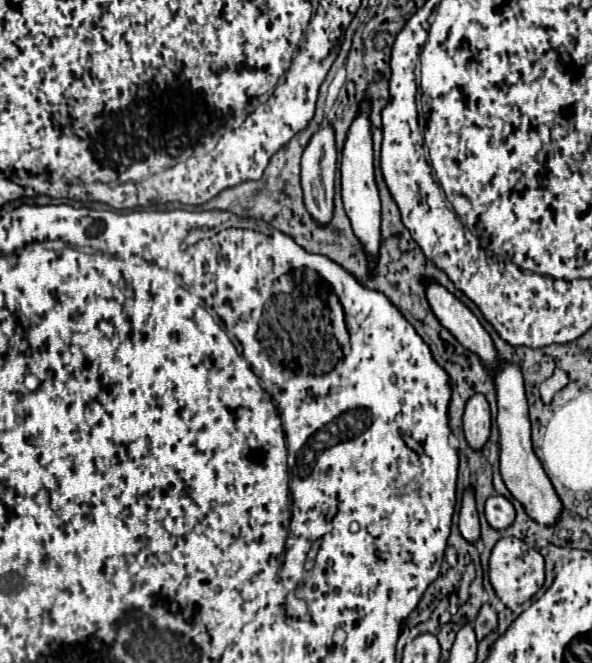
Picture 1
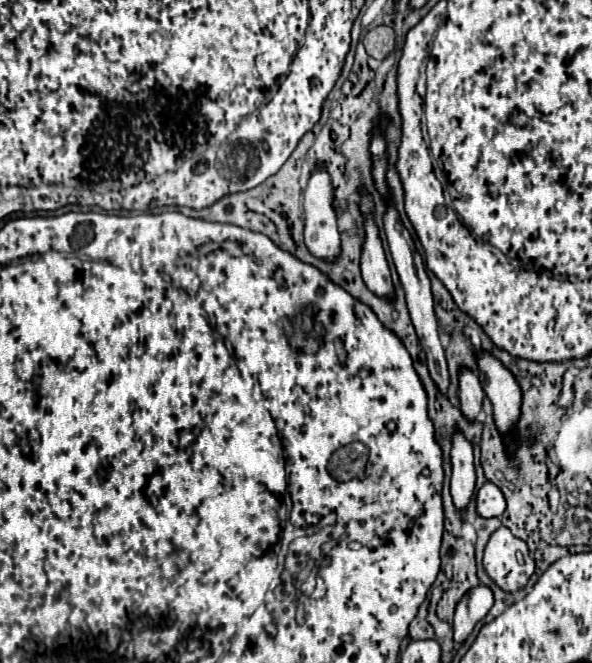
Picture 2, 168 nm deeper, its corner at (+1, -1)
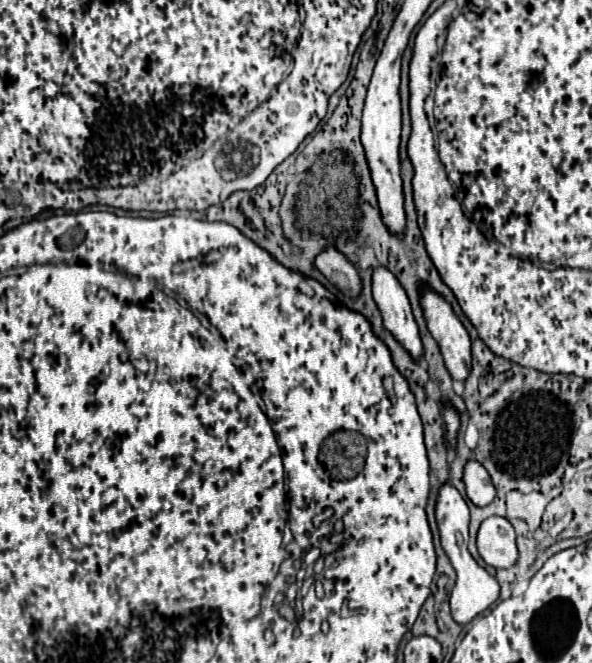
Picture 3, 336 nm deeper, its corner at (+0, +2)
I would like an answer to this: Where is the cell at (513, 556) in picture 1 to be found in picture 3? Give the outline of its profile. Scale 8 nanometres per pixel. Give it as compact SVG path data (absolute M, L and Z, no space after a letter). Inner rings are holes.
M488 517L478 531L478 553L496 569L510 569L518 561L514 527L504 517Z

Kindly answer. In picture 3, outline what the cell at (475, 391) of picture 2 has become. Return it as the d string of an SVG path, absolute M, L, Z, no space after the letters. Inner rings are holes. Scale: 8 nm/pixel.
M432 291L422 293L424 317L430 333L440 345L446 369L454 381L466 383L472 369L470 335L454 315L450 303Z

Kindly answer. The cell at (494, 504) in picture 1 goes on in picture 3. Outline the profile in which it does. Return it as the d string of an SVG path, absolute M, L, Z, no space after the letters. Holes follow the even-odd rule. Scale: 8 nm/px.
M470 461L466 465L466 469L464 469L464 483L466 483L468 499L476 507L486 507L486 505L490 505L494 501L496 489L492 485L492 479L490 479L488 471L478 461Z

